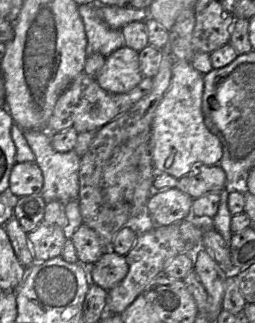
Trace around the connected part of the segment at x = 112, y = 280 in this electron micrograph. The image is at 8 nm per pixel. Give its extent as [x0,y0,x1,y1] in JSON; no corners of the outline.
[85,251,128,291]

